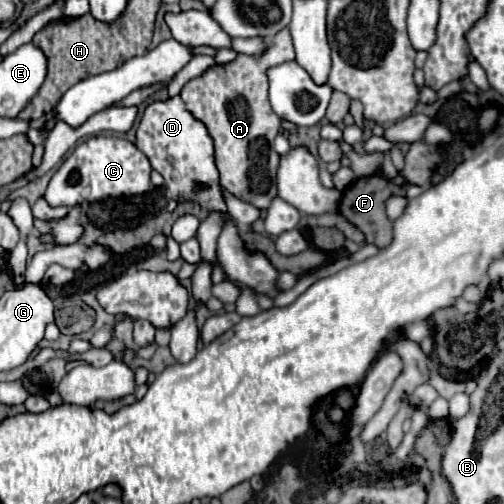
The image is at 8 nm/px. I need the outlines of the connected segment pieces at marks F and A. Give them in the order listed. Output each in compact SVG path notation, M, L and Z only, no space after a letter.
M378 175L360 177L348 189L344 189L338 213L364 233L366 243L374 243L376 247L386 247L392 239L392 221L386 217L386 199L392 195L398 195L396 183L386 181Z
M284 27L278 35L274 35L270 47L262 55L238 55L226 65L214 65L200 77L190 79L180 91L186 109L206 125L208 135L212 137L220 185L258 209L268 209L276 197L276 169L280 161L280 155L274 151L274 137L280 129L280 117L268 103L266 71L292 59L294 47L290 31Z

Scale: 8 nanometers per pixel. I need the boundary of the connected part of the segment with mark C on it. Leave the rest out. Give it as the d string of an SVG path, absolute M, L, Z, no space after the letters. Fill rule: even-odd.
M96 135L80 143L74 153L60 165L44 191L44 199L50 207L76 207L84 203L104 201L108 197L140 195L152 189L150 173L152 165L148 157L134 143L120 137Z

